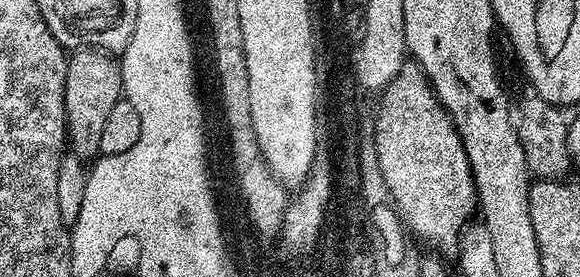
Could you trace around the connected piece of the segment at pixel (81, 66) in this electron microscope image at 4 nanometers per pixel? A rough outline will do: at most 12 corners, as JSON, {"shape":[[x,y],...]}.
{"shape":[[109,52],[68,55],[66,143],[100,155],[102,128],[123,93]]}

